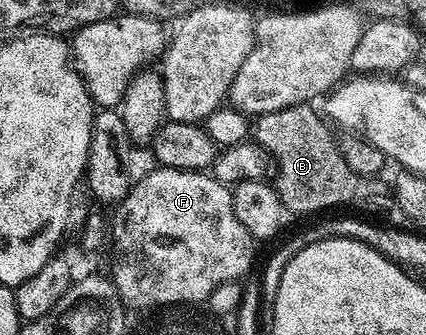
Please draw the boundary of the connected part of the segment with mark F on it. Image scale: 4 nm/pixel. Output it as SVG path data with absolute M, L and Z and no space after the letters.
M153 167L153 172L148 172L140 181L133 183L128 189L126 198L122 203L115 205L114 212L116 217L112 220L112 238L110 244L118 248L118 276L120 292L127 297L127 300L136 304L150 304L153 301L187 299L191 295L200 296L203 290L207 291L211 288L211 284L230 283L239 281L241 278L247 277L253 270L252 268L252 247L254 241L252 235L246 230L246 226L242 226L242 222L238 222L237 216L234 215L234 206L232 205L232 194L229 185L220 184L216 177L203 172L187 172L186 170L178 170L177 168Z

